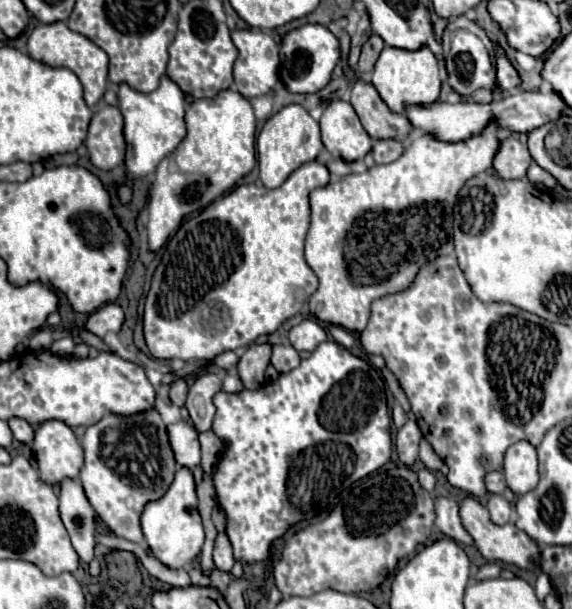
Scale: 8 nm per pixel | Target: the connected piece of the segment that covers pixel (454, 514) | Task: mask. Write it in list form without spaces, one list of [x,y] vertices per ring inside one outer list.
[[[434,497],[434,511],[436,511],[436,519],[434,525],[436,529],[440,529],[446,537],[464,543],[464,545],[472,545],[474,541],[470,539],[470,535],[466,535],[466,529],[462,527],[462,521],[458,519],[458,503],[446,497]]]

